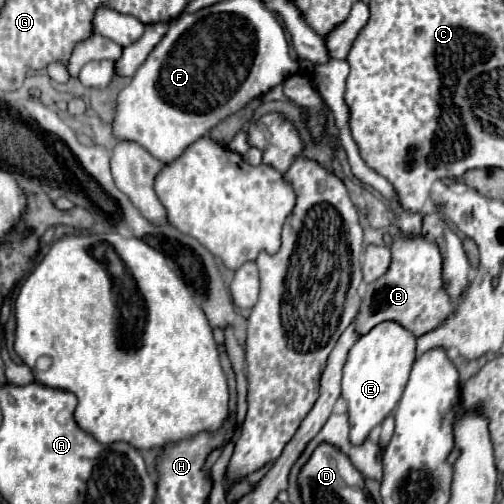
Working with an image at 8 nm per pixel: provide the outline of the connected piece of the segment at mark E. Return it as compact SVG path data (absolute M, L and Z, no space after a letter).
M381 323L357 339L353 349L349 351L345 369L343 369L343 399L347 401L347 417L349 417L349 441L353 445L361 445L369 433L383 423L383 419L393 411L399 403L401 393L407 385L411 365L415 361L415 335L409 335L397 323Z

